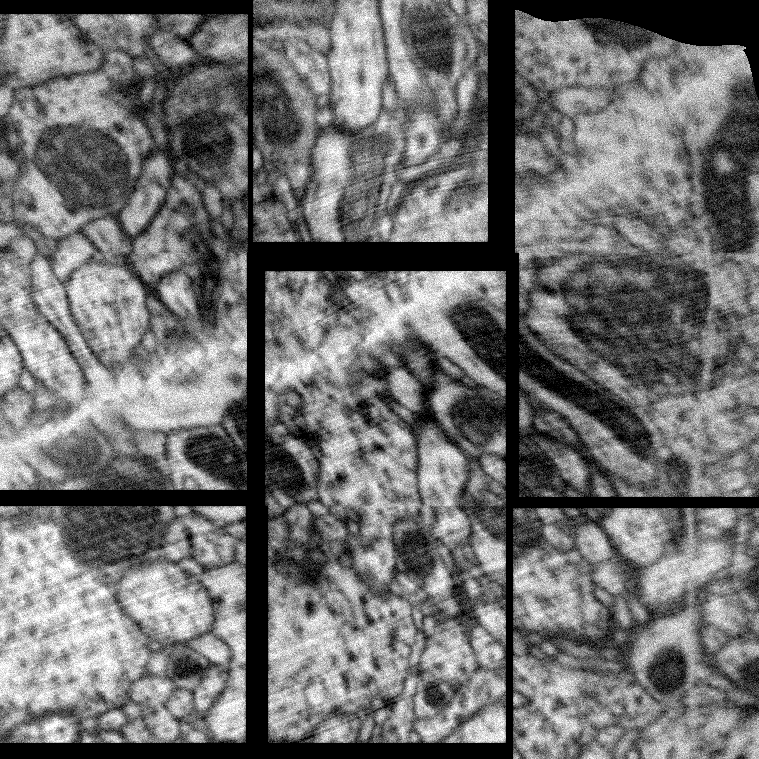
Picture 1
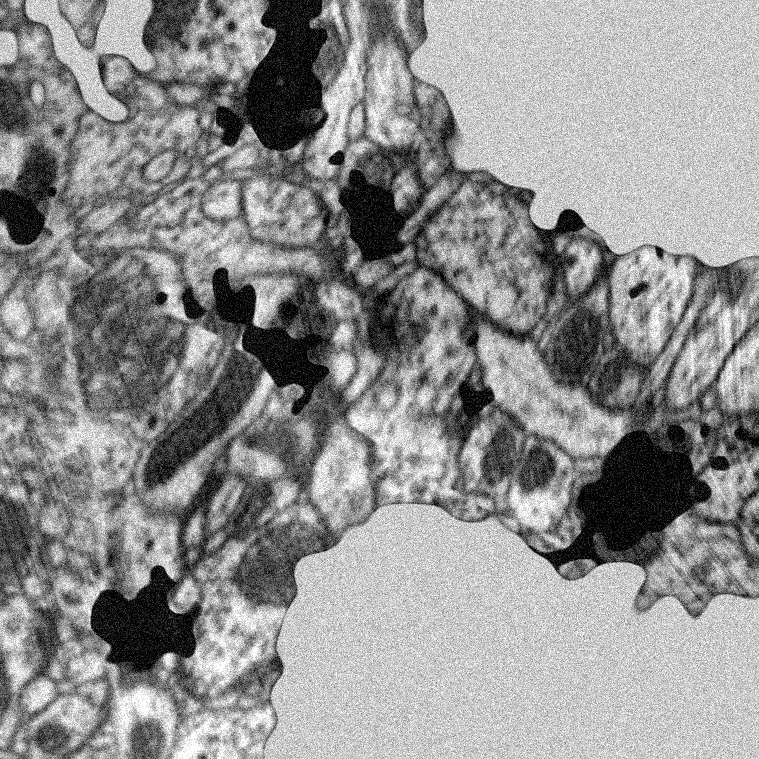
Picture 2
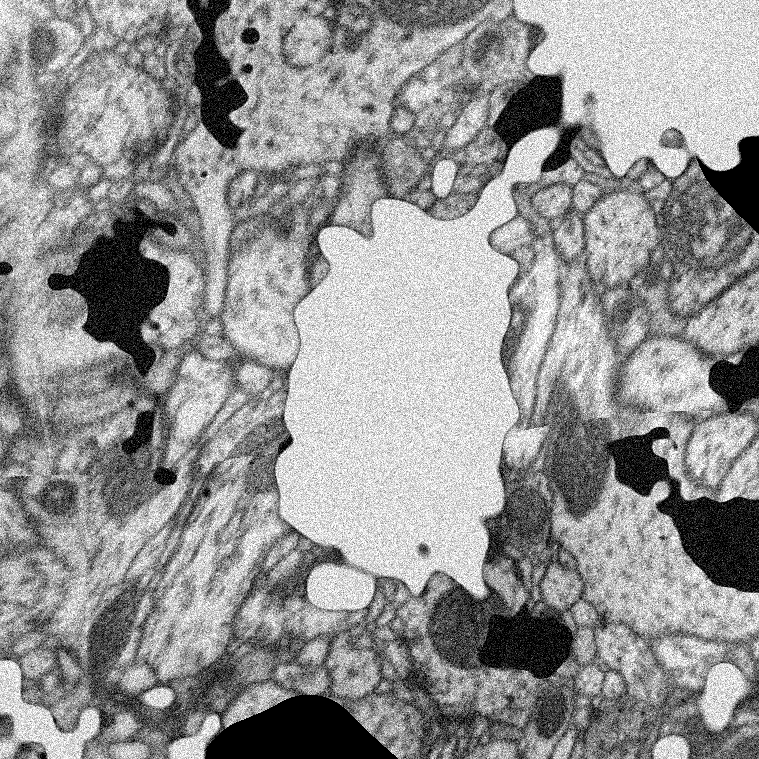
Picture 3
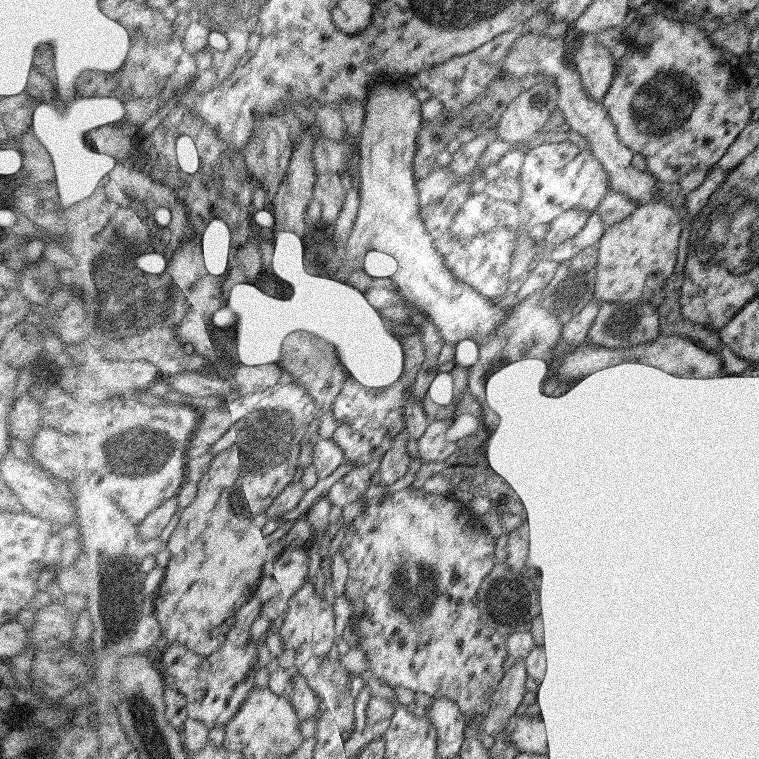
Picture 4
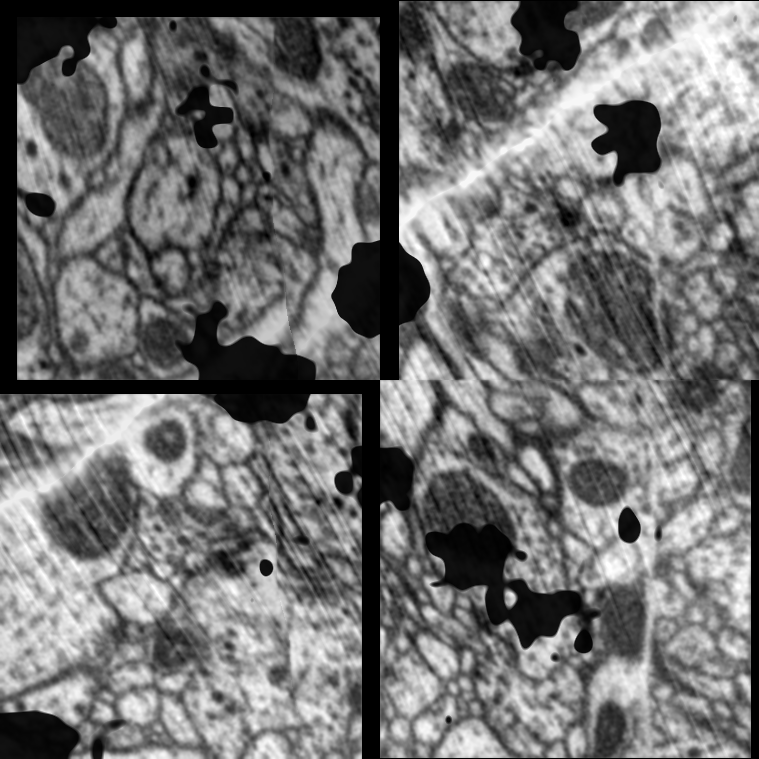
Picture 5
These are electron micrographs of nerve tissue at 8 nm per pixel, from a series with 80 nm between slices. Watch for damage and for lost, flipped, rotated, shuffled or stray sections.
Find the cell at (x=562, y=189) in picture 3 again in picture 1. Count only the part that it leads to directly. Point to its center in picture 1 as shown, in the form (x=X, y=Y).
(x=174, y=291)

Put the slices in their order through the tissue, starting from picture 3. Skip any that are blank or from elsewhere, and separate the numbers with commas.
3, 4, 5, 2, 1

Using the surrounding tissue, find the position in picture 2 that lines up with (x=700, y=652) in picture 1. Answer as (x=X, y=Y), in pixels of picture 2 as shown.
(x=108, y=711)

